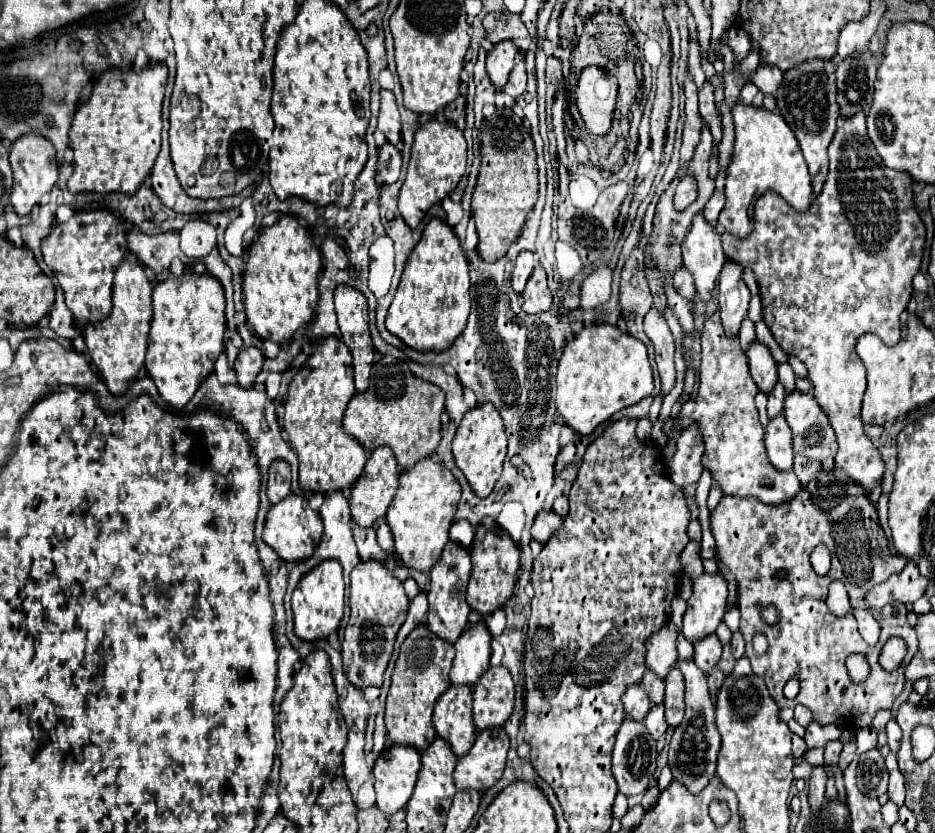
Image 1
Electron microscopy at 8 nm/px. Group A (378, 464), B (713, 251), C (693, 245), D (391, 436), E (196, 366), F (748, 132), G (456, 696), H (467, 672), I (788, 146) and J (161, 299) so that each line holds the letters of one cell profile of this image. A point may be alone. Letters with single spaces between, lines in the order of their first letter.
A
B C
D
E J
F I
G
H

